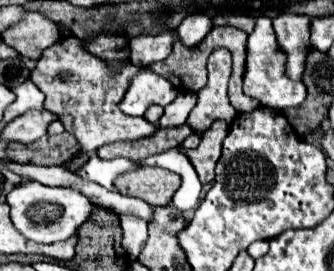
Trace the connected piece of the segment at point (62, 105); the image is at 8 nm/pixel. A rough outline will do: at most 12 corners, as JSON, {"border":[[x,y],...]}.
{"border":[[83,40],[43,52],[31,80],[79,156],[159,130],[119,108],[141,68],[115,72]]}

